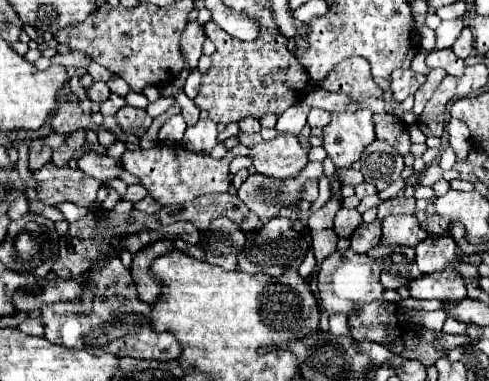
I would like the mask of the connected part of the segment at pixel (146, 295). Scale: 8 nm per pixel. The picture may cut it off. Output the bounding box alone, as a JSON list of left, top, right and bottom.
[130,239,172,303]

